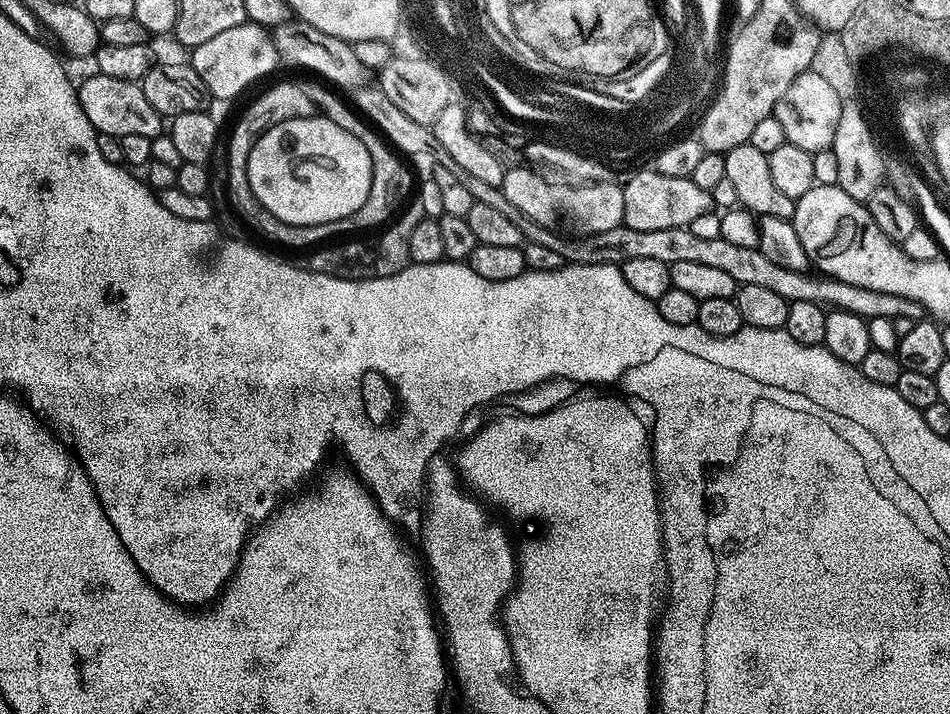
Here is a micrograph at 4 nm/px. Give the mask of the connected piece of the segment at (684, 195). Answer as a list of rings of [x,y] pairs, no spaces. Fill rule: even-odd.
[[[655,170],[636,172],[628,181],[623,181],[625,214],[623,225],[633,230],[670,230],[687,228],[698,214],[706,214],[713,207],[712,197],[694,186],[691,178],[670,178]]]

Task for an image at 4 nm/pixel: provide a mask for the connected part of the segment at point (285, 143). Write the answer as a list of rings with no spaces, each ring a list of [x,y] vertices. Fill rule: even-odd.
[[[323,114],[296,117],[266,129],[250,150],[248,174],[258,202],[274,218],[298,226],[354,214],[366,202],[372,185],[370,150]]]

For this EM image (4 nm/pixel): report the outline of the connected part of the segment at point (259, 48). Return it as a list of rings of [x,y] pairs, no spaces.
[[[245,22],[233,26],[231,30],[225,30],[202,42],[202,46],[191,49],[190,63],[198,78],[206,86],[209,97],[215,100],[232,100],[240,96],[251,84],[259,82],[263,76],[268,76],[278,65],[276,47],[272,42],[269,31],[259,24]]]

